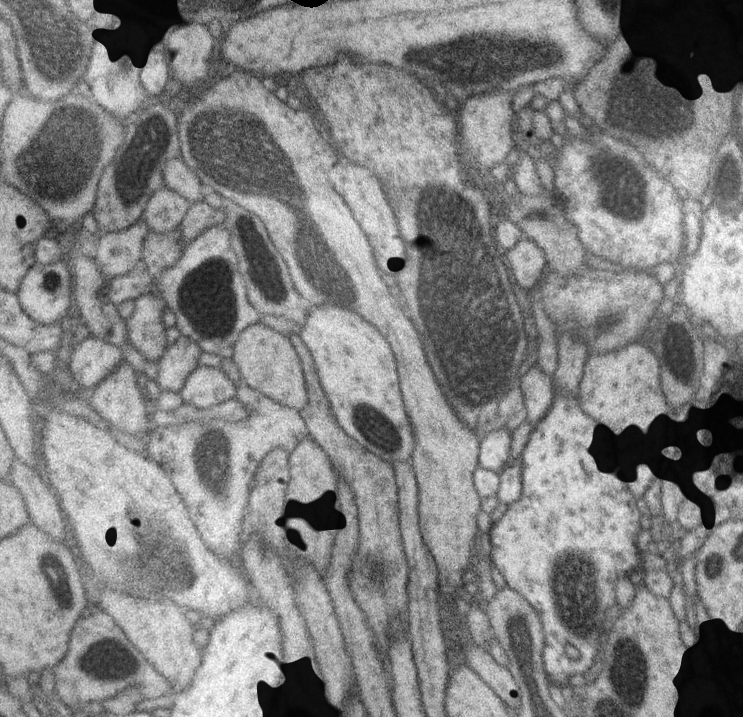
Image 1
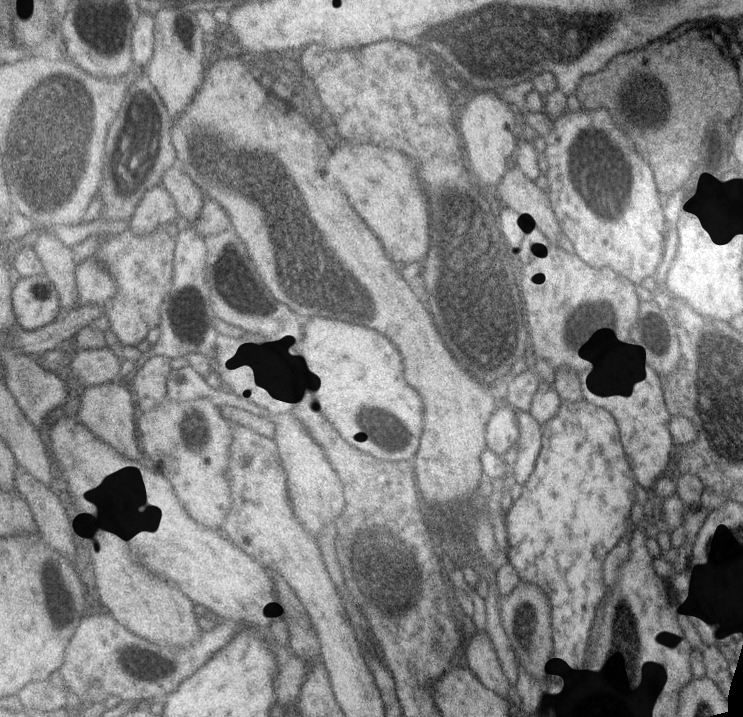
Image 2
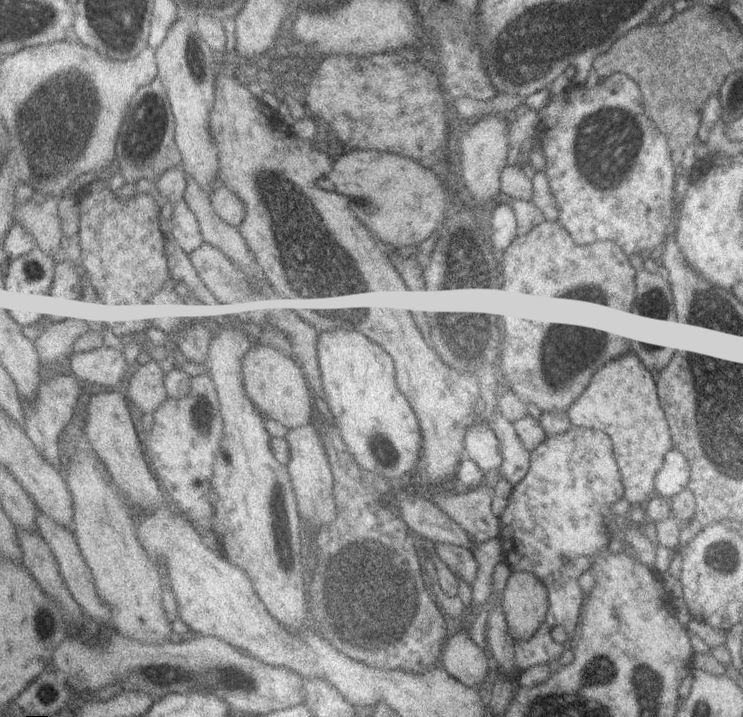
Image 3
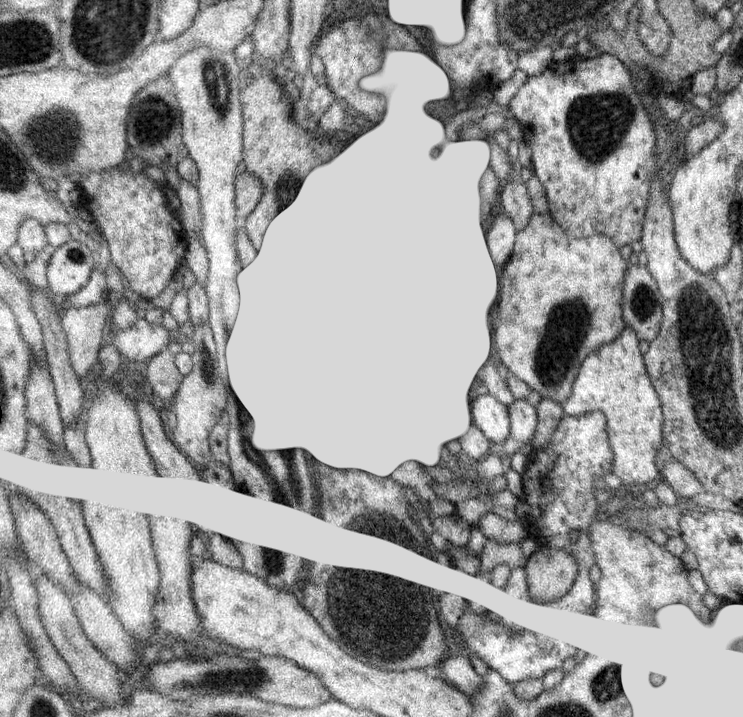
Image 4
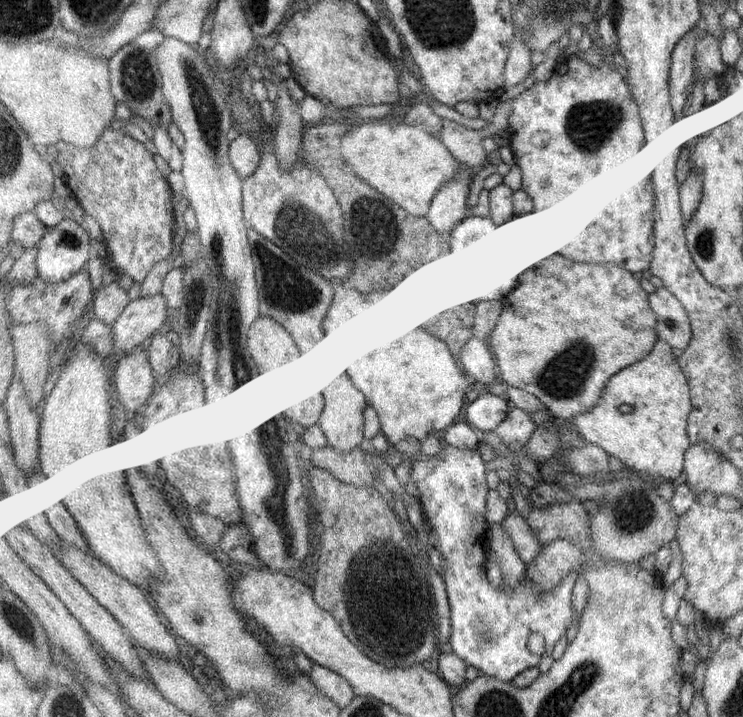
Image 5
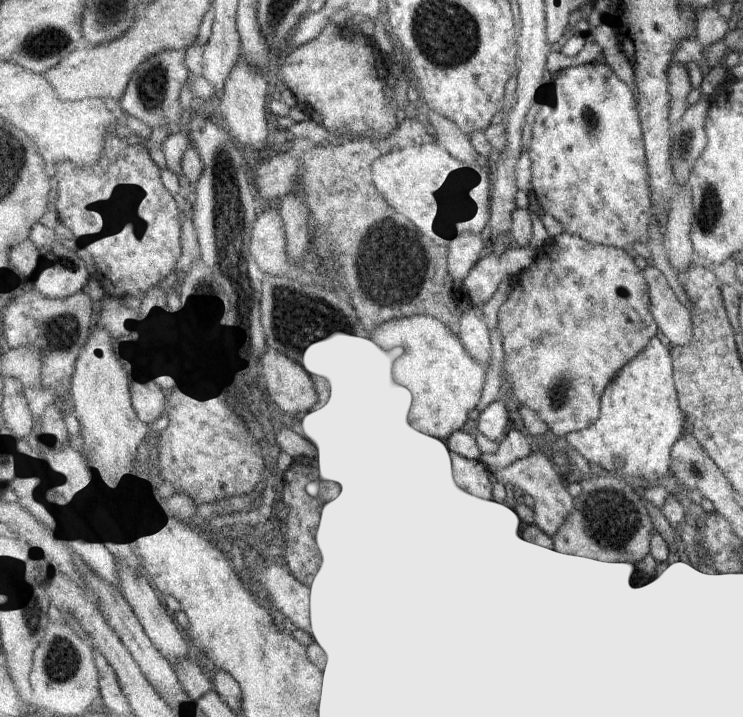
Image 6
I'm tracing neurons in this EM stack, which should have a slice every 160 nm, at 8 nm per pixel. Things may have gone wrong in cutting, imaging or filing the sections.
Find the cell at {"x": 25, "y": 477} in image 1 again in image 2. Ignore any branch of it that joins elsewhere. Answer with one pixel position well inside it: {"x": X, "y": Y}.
{"x": 53, "y": 520}

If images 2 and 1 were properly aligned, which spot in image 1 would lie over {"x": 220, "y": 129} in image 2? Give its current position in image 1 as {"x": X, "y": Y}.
{"x": 234, "y": 134}

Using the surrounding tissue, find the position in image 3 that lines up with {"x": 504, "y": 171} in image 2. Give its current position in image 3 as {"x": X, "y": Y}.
{"x": 509, "y": 168}

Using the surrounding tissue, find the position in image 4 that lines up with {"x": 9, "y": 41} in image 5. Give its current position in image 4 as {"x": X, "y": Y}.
{"x": 19, "y": 71}

